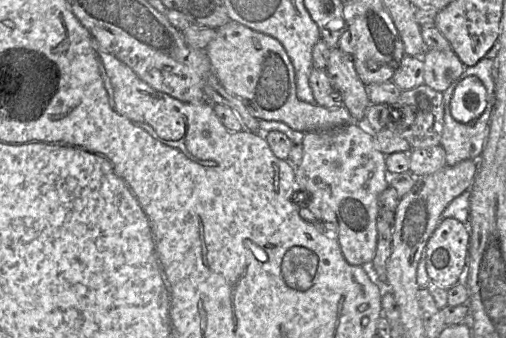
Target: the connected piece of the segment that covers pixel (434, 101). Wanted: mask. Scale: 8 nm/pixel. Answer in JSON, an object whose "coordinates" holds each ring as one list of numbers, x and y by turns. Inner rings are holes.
{"coordinates":[[423,83,402,91,397,101,387,106,390,114,386,127,407,140,412,149,440,144,445,113,442,92],[403,106,409,106,414,113,414,122,409,127,401,127,396,121]]}

